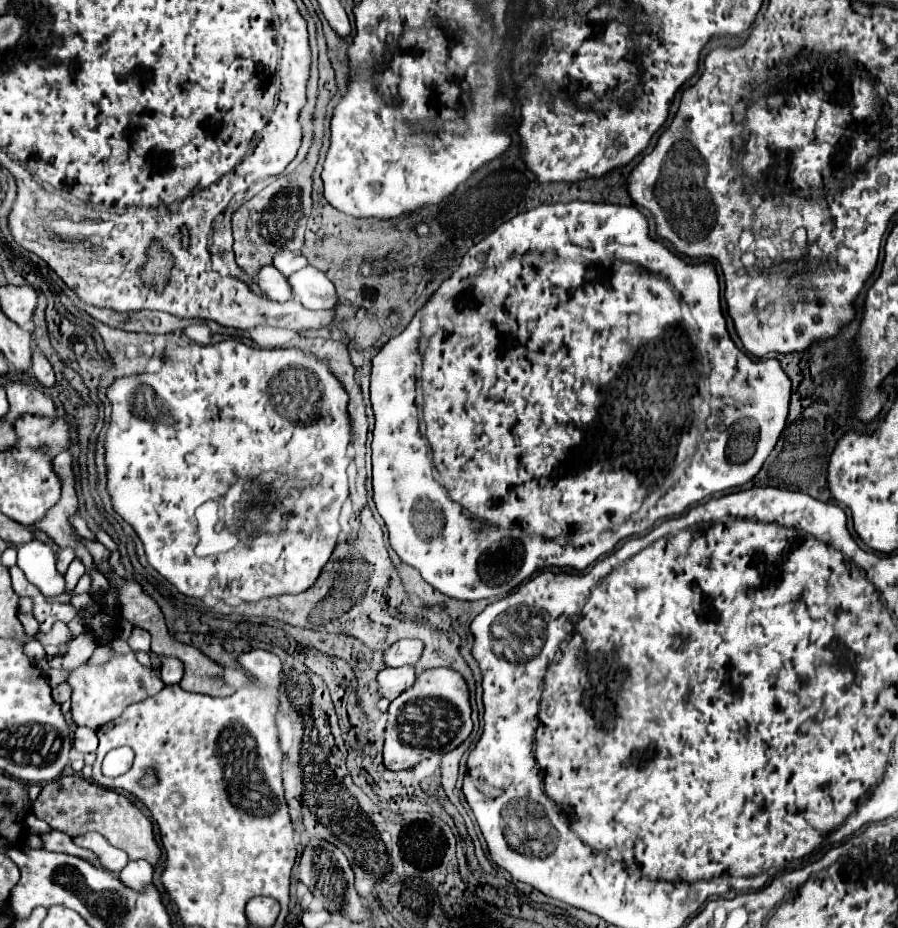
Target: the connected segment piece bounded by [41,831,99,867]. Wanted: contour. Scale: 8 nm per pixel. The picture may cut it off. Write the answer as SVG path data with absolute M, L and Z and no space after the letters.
M61 831L45 833L45 835L41 835L41 839L43 839L43 847L45 847L47 851L61 851L61 853L77 855L77 857L81 857L81 859L85 859L85 861L89 861L91 865L95 863L95 867L99 867L99 861L97 861L97 857L95 857L93 853L89 853L87 849L83 849L83 847L75 845L75 843L73 843L73 839L71 839L69 835L61 833Z

